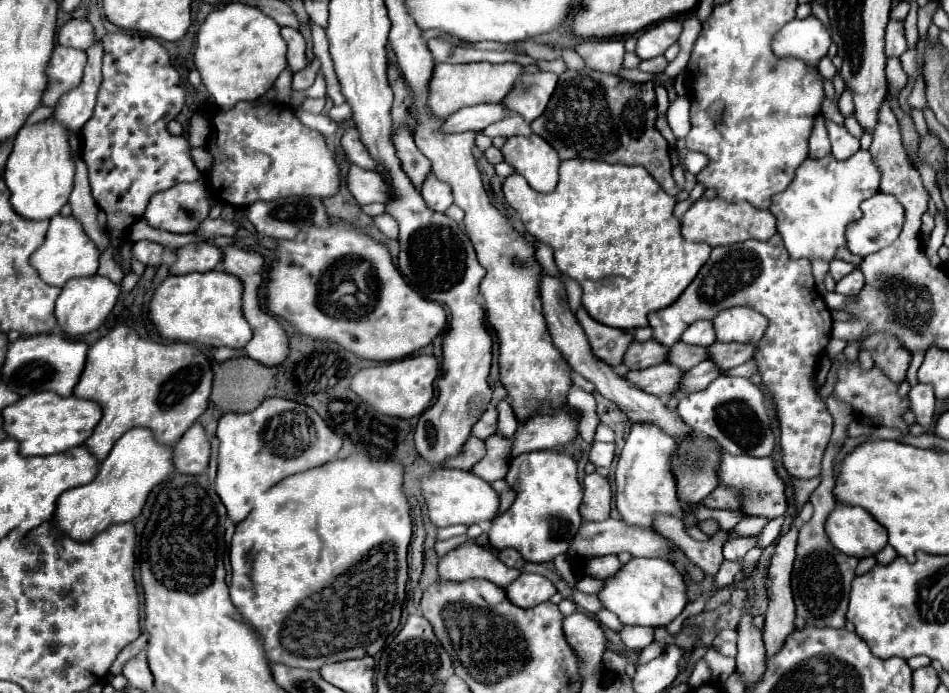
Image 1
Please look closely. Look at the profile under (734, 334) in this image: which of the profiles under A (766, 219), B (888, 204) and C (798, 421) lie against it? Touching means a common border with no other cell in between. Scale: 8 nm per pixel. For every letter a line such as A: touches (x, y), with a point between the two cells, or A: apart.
A: apart
B: apart
C: touches (751, 309)

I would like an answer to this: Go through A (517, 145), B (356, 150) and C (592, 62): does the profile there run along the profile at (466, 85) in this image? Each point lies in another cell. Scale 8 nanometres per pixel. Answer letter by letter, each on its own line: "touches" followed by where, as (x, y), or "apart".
A: apart
B: apart
C: apart

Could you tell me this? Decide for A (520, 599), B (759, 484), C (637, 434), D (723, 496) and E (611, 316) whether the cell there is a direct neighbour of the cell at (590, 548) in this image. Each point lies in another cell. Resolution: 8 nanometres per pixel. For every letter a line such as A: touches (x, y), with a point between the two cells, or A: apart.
A: apart
B: apart
C: touches (635, 525)
D: apart
E: apart

